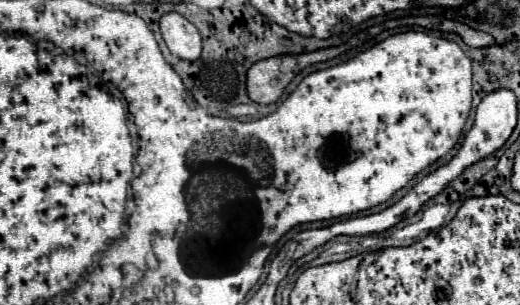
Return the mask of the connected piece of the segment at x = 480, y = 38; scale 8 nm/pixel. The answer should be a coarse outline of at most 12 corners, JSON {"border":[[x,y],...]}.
{"border":[[463,23],[453,25],[469,47],[489,47],[495,43],[491,35],[475,31]]}

